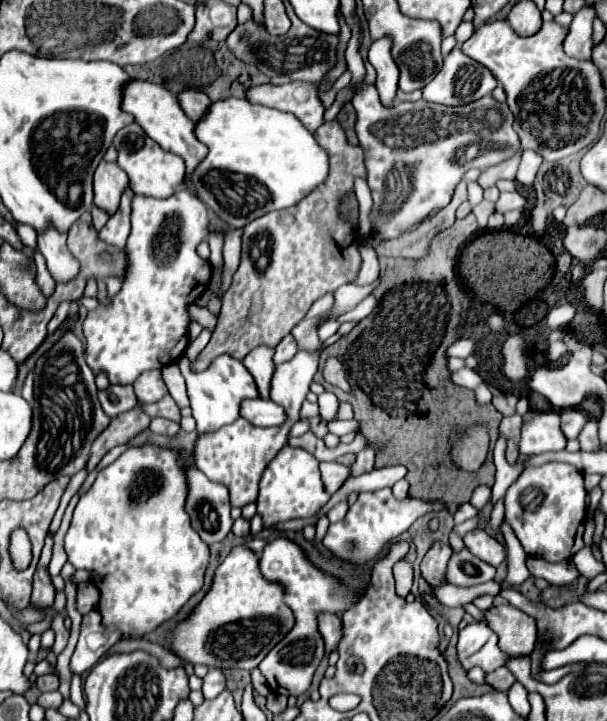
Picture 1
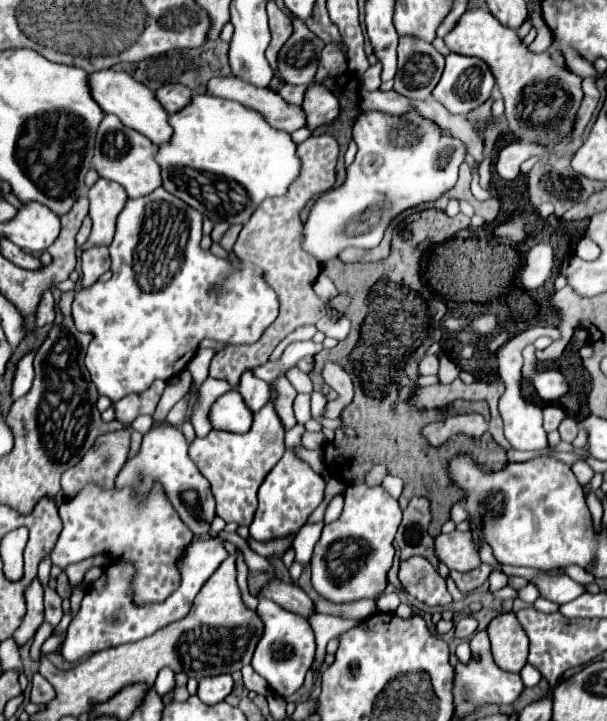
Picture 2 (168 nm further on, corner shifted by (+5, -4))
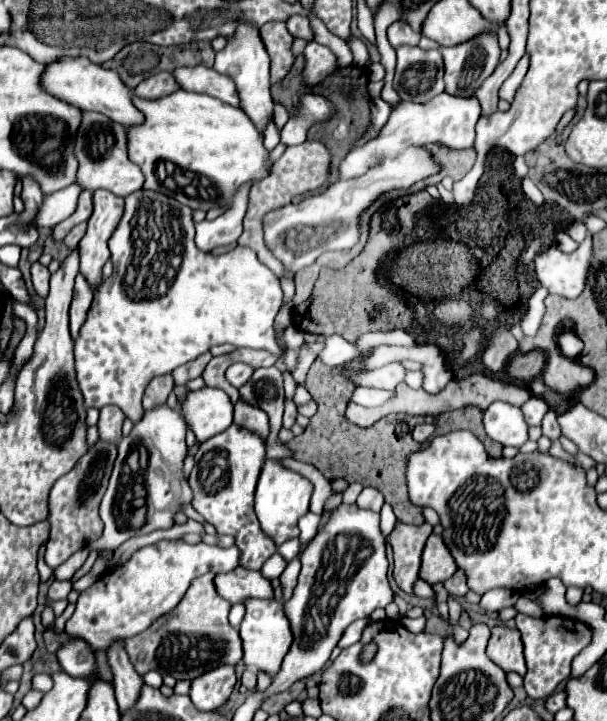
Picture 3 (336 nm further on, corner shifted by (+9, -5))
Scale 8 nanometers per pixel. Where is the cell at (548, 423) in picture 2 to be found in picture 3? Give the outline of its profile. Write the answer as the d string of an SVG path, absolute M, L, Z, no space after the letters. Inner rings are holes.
M531 396L525 404L523 404L523 414L525 414L525 420L529 426L541 426L541 418L547 414L549 406L545 404L543 398L537 398L537 396Z

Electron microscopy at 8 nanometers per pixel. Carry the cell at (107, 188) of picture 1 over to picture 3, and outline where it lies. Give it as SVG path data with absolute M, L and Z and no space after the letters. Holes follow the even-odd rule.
M107 190L93 192L93 214L89 218L87 234L79 240L81 274L93 288L101 284L101 268L109 260L107 240L123 216L123 198Z

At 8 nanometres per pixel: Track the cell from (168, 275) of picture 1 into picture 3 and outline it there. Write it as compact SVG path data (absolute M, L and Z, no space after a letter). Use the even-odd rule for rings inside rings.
M137 190L137 194L131 194L125 198L125 212L121 222L117 224L117 230L113 232L113 238L109 238L109 250L111 250L111 262L113 262L113 274L99 286L99 290L95 292L93 298L93 306L89 308L89 314L85 318L85 326L81 326L81 334L75 342L75 368L77 368L77 380L79 380L79 388L83 392L85 398L85 406L89 408L103 408L107 404L115 404L119 406L127 418L131 418L131 422L139 422L141 420L141 398L145 392L145 386L155 378L155 376L163 376L163 374L171 374L177 366L183 366L191 360L195 360L197 356L209 352L211 346L217 344L233 344L237 348L263 348L269 352L275 352L275 356L279 356L279 348L275 344L275 336L273 336L273 320L277 316L277 310L281 306L283 300L283 292L279 286L279 280L275 278L275 274L257 258L257 254L251 248L243 248L237 246L231 252L225 252L223 256L213 256L213 254L203 254L193 240L193 220L191 220L191 208L181 206L177 200L169 200L163 194L157 194L153 190Z

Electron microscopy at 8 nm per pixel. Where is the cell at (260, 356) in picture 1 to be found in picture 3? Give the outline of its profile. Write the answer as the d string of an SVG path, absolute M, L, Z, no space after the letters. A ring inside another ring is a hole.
M237 402L235 404L235 424L251 430L251 432L257 432L261 434L261 438L265 440L267 438L267 432L269 432L269 420L267 420L267 414L261 412L261 408L257 406L249 406L247 402Z

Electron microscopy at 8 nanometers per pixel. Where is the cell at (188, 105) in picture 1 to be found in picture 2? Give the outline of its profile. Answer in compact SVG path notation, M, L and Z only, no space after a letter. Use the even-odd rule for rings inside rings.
M167 83L155 91L155 99L167 113L175 113L191 101L191 91L181 83Z

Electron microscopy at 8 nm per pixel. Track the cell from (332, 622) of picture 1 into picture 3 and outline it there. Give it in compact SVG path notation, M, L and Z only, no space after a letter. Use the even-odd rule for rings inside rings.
M241 566L229 574L217 574L215 586L217 592L231 604L245 602L249 598L261 598L261 600L275 598L271 580L267 580L259 570L245 570Z

